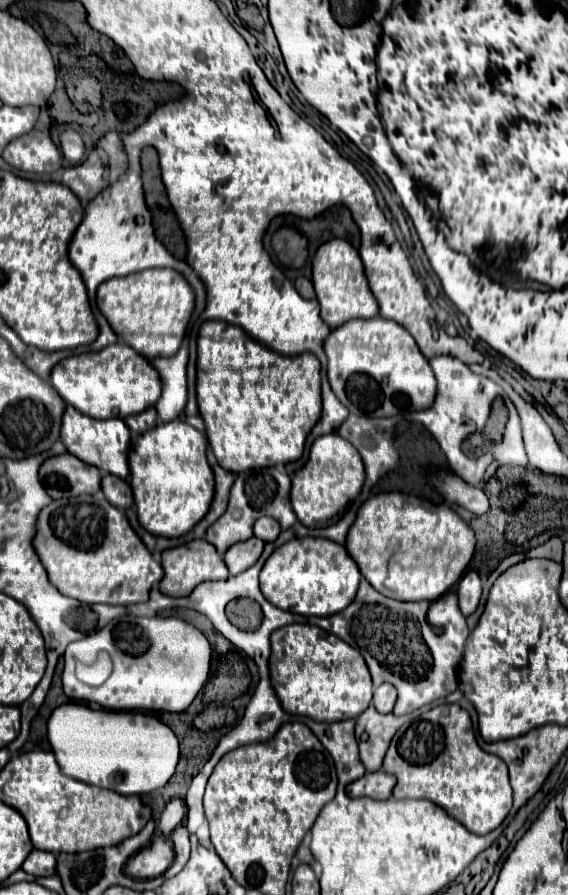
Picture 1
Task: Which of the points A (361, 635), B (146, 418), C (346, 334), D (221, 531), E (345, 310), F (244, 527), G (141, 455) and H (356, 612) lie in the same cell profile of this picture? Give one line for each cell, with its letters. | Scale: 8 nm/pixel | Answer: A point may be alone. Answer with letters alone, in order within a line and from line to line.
A H
B
C
D F
E
G

